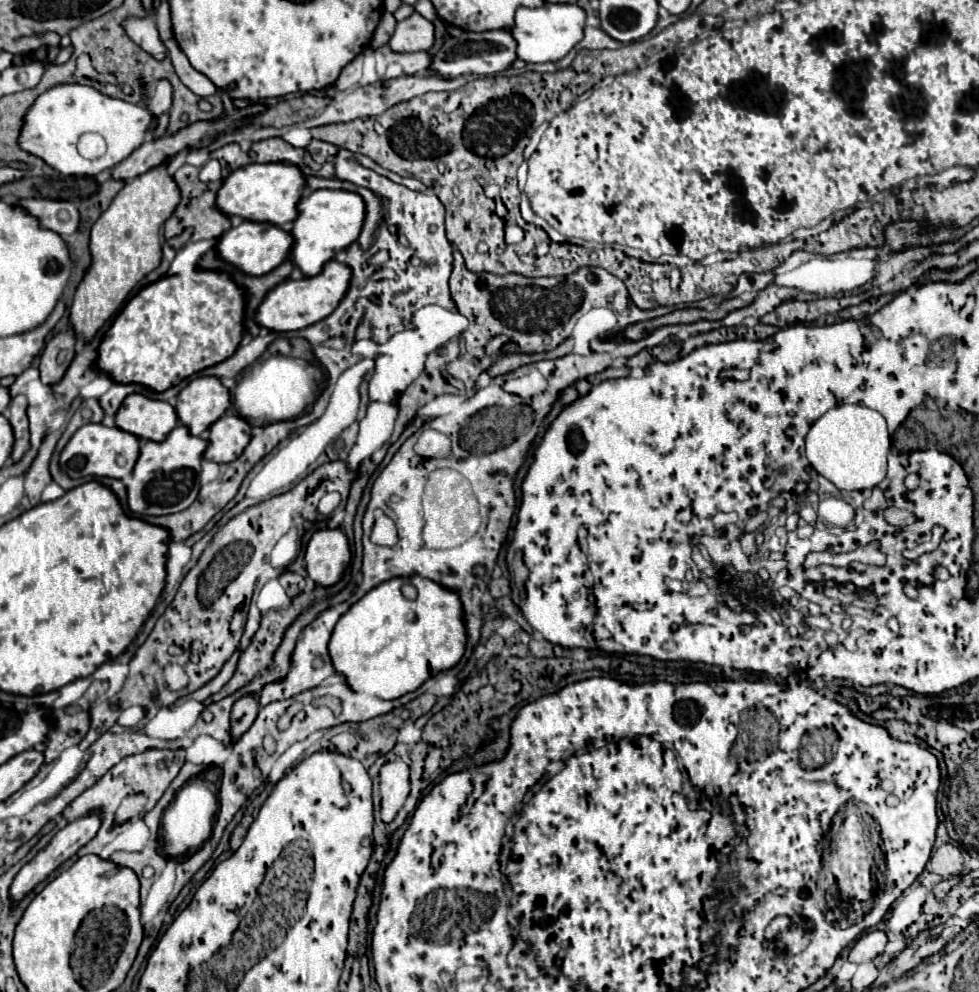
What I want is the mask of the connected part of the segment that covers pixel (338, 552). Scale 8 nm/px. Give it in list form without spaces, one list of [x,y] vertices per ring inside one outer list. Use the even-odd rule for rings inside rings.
[[[318,530],[306,548],[306,572],[320,586],[334,586],[350,564],[348,538],[336,530]]]

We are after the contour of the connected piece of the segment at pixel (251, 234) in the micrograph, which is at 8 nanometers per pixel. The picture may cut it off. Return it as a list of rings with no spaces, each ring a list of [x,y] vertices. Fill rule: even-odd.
[[[244,220],[242,224],[230,228],[228,232],[224,232],[220,236],[216,250],[220,252],[220,258],[238,266],[242,272],[252,274],[252,276],[262,276],[262,274],[274,270],[276,266],[280,266],[290,256],[292,234],[282,230],[276,224],[256,224],[256,222]]]

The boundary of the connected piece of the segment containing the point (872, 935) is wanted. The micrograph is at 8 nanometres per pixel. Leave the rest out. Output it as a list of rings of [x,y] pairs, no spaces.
[[[872,930],[868,934],[864,934],[856,944],[854,948],[850,950],[850,956],[848,960],[850,962],[870,962],[874,960],[878,954],[884,952],[884,946],[886,946],[888,938],[882,930]]]

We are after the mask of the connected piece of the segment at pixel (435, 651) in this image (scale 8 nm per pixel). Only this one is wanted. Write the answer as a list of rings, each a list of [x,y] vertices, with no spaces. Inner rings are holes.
[[[392,578],[378,584],[350,606],[334,628],[330,658],[356,692],[394,700],[414,692],[430,676],[450,670],[464,656],[466,626],[460,594],[426,578],[424,594],[418,590],[418,598],[408,600],[400,592],[404,582],[408,580]]]

